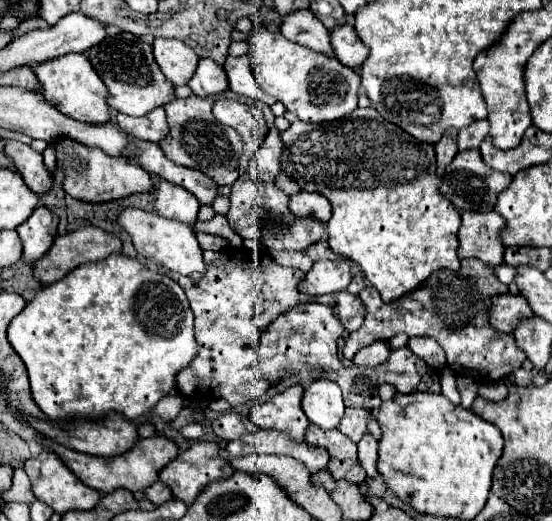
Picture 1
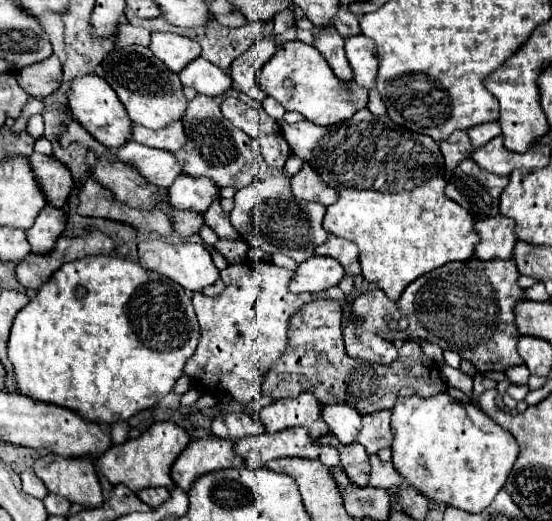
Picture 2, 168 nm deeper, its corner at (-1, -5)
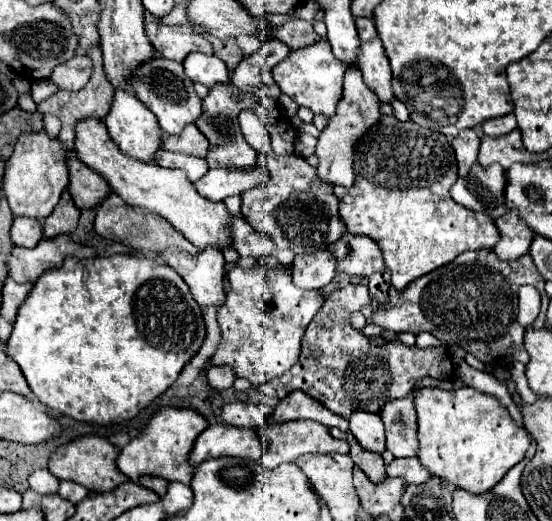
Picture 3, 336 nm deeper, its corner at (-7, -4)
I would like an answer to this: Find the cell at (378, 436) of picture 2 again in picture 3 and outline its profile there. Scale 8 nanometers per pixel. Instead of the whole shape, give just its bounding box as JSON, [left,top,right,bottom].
[380,394,418,458]

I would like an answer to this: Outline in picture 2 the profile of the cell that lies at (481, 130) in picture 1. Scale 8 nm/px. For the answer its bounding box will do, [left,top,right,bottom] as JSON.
[468,121,502,149]

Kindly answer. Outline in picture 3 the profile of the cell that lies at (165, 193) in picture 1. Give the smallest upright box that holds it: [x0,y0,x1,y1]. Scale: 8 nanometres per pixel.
[194,166,268,202]

